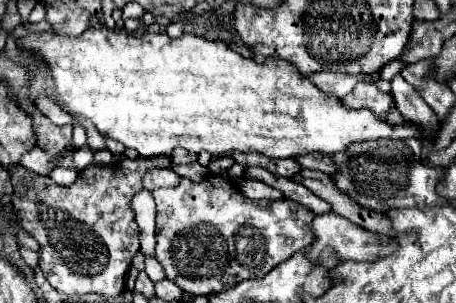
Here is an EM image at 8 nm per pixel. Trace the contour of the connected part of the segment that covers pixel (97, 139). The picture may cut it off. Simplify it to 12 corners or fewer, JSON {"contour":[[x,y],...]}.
{"contour":[[93,124],[86,128],[87,143],[93,151],[106,148],[106,139]]}

